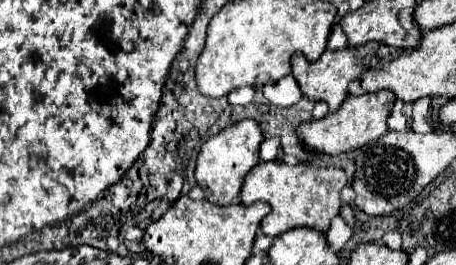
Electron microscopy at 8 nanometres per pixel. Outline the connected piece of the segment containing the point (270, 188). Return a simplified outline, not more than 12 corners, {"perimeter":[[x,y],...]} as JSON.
{"perimeter":[[255,165],[241,203],[263,201],[261,231],[327,231],[347,177],[339,167]]}

